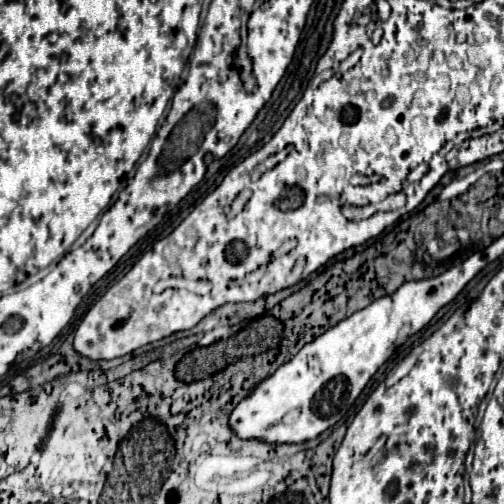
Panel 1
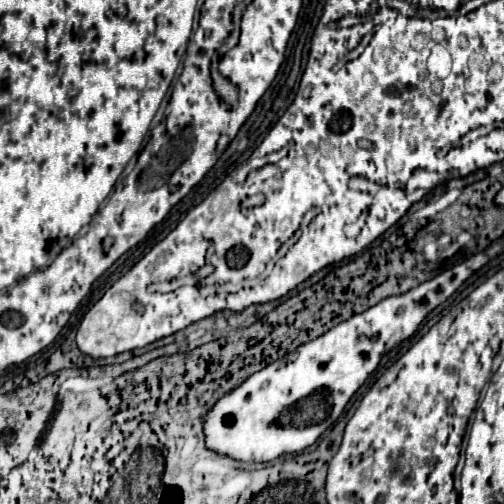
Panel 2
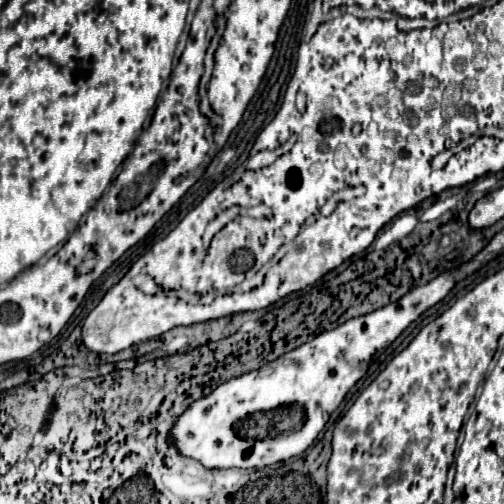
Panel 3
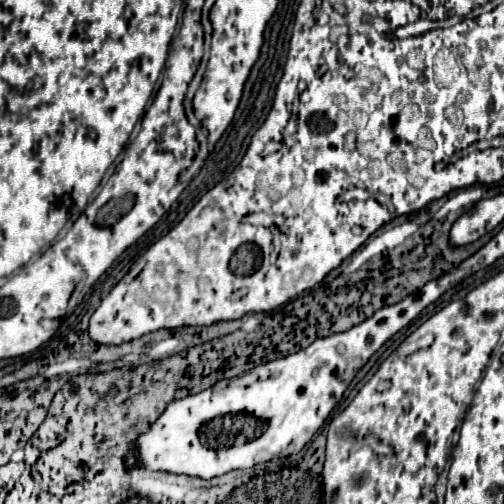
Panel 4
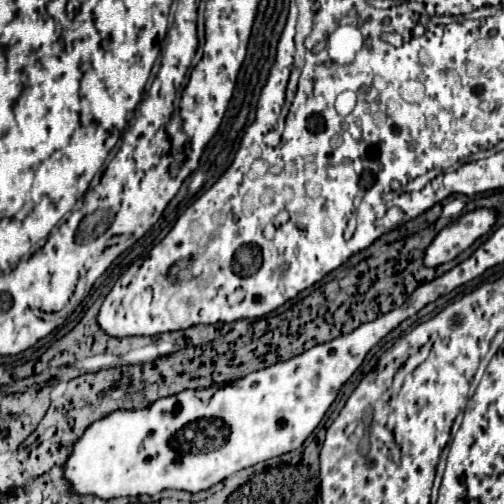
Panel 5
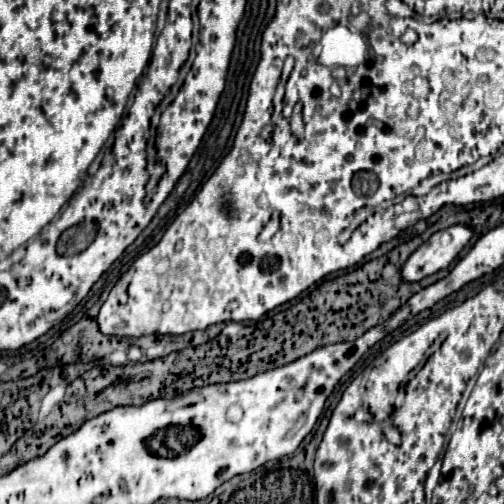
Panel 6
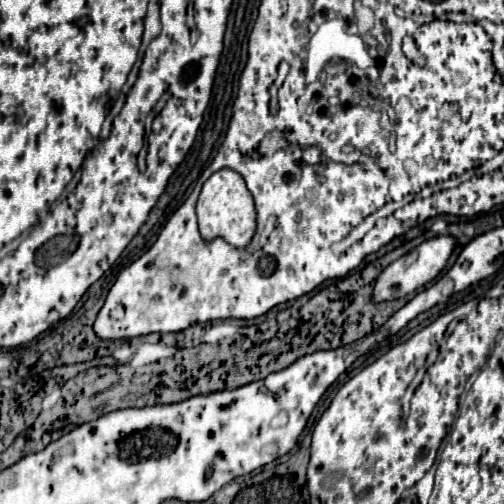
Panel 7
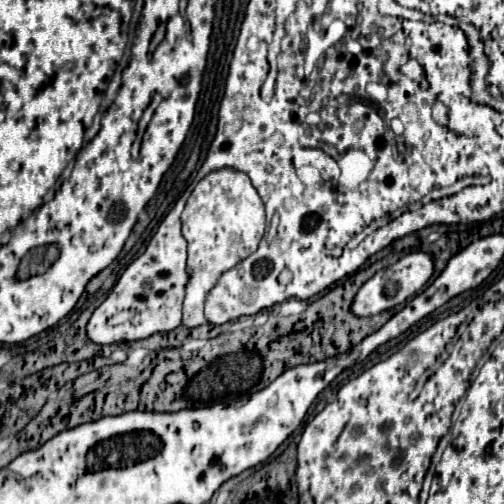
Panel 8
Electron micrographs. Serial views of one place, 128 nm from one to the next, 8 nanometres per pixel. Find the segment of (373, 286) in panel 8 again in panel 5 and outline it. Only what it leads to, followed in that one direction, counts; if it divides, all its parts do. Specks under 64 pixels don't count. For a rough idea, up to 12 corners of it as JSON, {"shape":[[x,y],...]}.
{"shape":[[496,212],[462,214],[424,250],[424,266],[436,268],[486,234]]}

